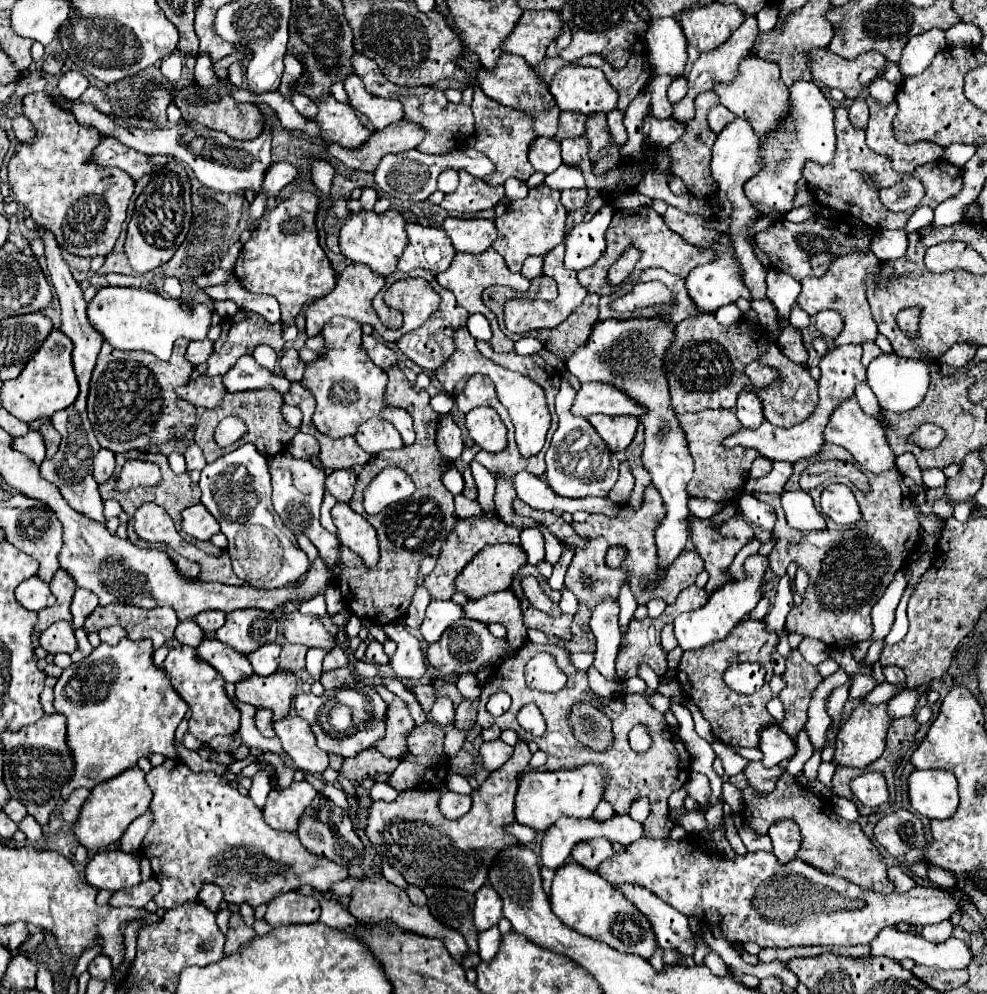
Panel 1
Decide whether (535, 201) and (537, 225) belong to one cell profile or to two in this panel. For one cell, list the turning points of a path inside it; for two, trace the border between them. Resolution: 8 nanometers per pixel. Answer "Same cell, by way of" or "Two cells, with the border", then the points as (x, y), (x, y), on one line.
Same cell, by way of (535, 213)

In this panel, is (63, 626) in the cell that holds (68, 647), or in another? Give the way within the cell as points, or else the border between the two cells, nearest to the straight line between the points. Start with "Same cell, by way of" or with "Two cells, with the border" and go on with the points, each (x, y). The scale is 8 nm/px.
Same cell, by way of (64, 637)

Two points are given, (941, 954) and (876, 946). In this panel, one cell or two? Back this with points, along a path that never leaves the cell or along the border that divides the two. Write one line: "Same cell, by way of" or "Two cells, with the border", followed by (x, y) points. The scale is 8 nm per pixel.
Same cell, by way of (908, 950)

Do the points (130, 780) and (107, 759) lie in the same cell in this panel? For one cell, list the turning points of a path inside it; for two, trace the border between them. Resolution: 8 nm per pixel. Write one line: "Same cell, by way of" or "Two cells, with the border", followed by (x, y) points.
Two cells, with the border (90, 792), (97, 785), (109, 782), (109, 779), (117, 778), (121, 773), (138, 767)

